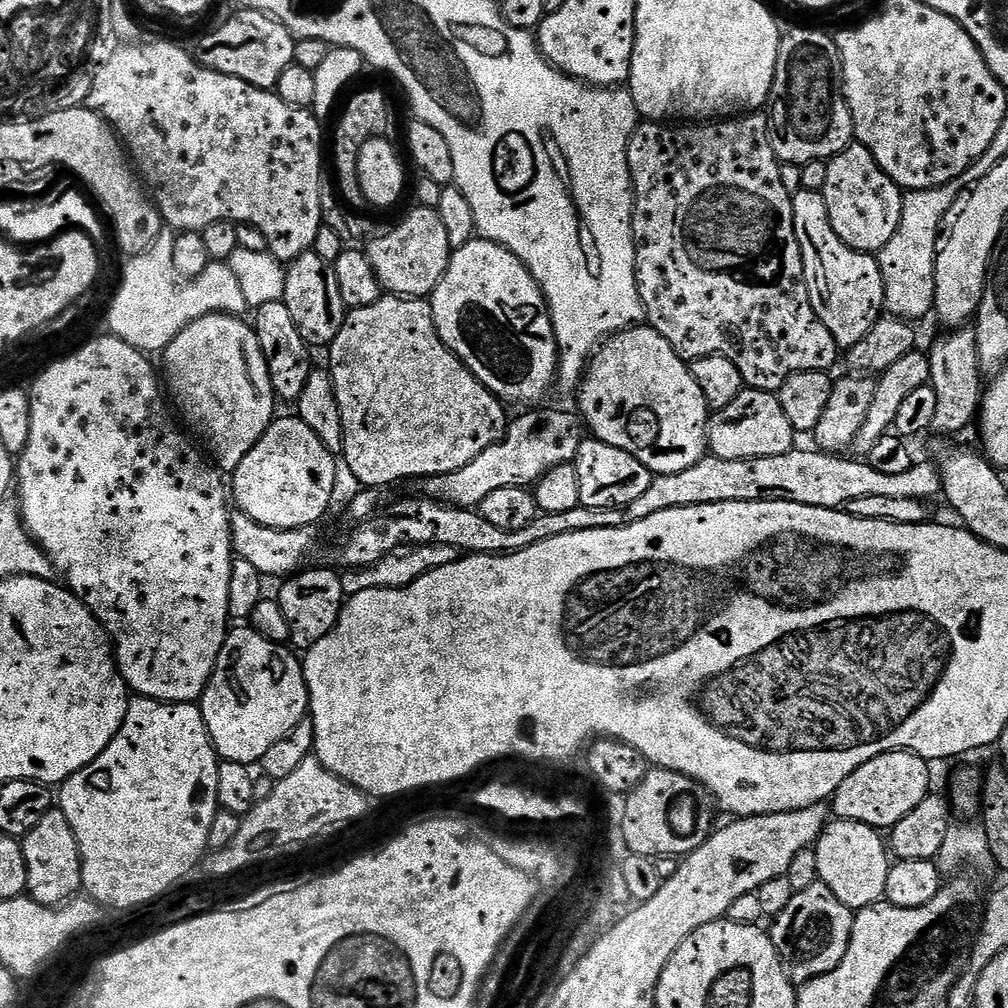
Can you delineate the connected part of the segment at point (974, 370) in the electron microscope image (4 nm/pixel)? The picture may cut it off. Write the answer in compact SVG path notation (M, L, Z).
M961 326L943 334L945 336L941 340L934 341L932 349L927 349L926 352L930 362L928 383L931 384L935 395L935 413L931 431L952 436L955 432L962 431L971 420L973 423L977 419L986 384L980 371L975 327Z

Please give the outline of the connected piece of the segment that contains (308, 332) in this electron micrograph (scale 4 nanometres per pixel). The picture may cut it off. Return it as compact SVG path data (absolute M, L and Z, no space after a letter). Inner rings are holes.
M304 252L296 260L291 261L287 267L286 294L284 305L293 316L294 326L298 326L298 332L302 340L311 348L329 347L338 330L344 325L347 309L342 302L342 296L338 291L337 279L334 278L331 265L322 262L316 254Z

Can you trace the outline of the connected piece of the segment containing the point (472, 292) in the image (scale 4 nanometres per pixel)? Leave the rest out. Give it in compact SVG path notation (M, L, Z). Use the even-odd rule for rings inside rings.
M473 238L466 246L455 249L448 263L446 274L442 278L442 282L438 282L438 286L432 291L430 303L432 305L432 317L444 345L489 388L492 395L499 396L501 401L507 402L509 405L512 403L524 404L520 406L532 406L535 405L532 404L535 400L540 400L547 394L548 387L554 384L558 376L558 349L554 326L550 322L548 304L544 301L544 295L538 286L538 282L534 282L534 278L530 274L528 267L513 252L506 250L500 244L495 244L493 240L485 240L483 238Z

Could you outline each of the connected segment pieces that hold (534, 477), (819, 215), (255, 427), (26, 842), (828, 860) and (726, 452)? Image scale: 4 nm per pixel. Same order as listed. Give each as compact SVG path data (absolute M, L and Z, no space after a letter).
M544 408L541 412L524 410L520 417L509 423L504 437L494 446L486 446L474 462L466 462L462 470L437 476L421 476L415 481L421 497L450 504L454 508L479 509L486 494L503 490L506 486L531 489L543 478L548 469L556 464L571 464L576 459L578 448L586 429L577 413L563 412L560 408Z
M800 188L791 193L791 198L794 234L798 238L798 250L802 250L804 281L806 290L810 294L810 306L814 306L814 314L818 314L822 326L826 326L826 330L830 330L837 349L853 348L862 338L866 338L866 334L870 334L870 330L880 321L881 315L885 311L884 279L880 261L875 255L859 252L846 246L846 242L842 242L842 238L838 238L838 234L834 234L834 226L830 226L830 214L826 210L823 191L815 192Z
M220 310L213 311L212 315L203 316L187 324L162 353L162 376L166 381L167 391L170 396L172 391L177 406L184 411L184 416L192 423L193 430L204 435L210 456L212 451L211 459L224 474L236 471L238 462L242 462L242 458L246 458L246 454L254 450L254 446L262 438L262 434L266 434L277 415L278 401L270 382L270 374L266 370L266 358L262 354L255 327L246 321L247 319L227 315Z
M58 810L50 811L30 834L22 837L26 870L28 871L28 891L34 902L47 908L63 906L81 891L82 858L78 850L78 842L74 838L74 830L70 830L70 822L66 822L66 814Z
M833 819L824 828L814 845L818 858L819 883L834 890L834 898L847 908L859 910L869 908L884 900L886 874L890 867L890 852L877 829L862 822Z
M745 387L730 406L722 406L722 410L708 417L708 452L718 458L753 460L786 454L793 451L795 440L798 433L790 426L790 418L786 418L786 410L782 410L782 402L775 392Z

